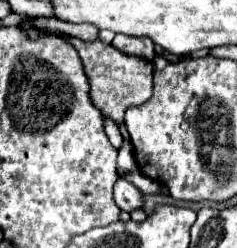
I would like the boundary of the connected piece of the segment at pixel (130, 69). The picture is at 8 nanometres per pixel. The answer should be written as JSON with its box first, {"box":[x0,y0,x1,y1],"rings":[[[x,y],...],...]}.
{"box":[66,38,152,122],"rings":[[[66,38],[82,58],[84,70],[90,78],[90,96],[96,108],[100,108],[102,116],[110,116],[114,122],[124,120],[124,112],[132,104],[146,102],[152,94],[152,62],[144,62],[144,58],[128,58],[120,54],[114,46],[106,46],[102,42],[84,42],[78,38]]]}

